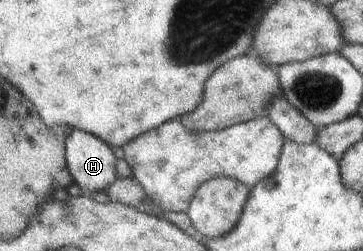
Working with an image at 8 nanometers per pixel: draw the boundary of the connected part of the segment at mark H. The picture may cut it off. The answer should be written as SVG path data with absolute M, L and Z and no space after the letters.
M74 129L66 141L68 169L75 184L87 194L106 191L117 181L117 159L110 148L102 138L83 130Z

